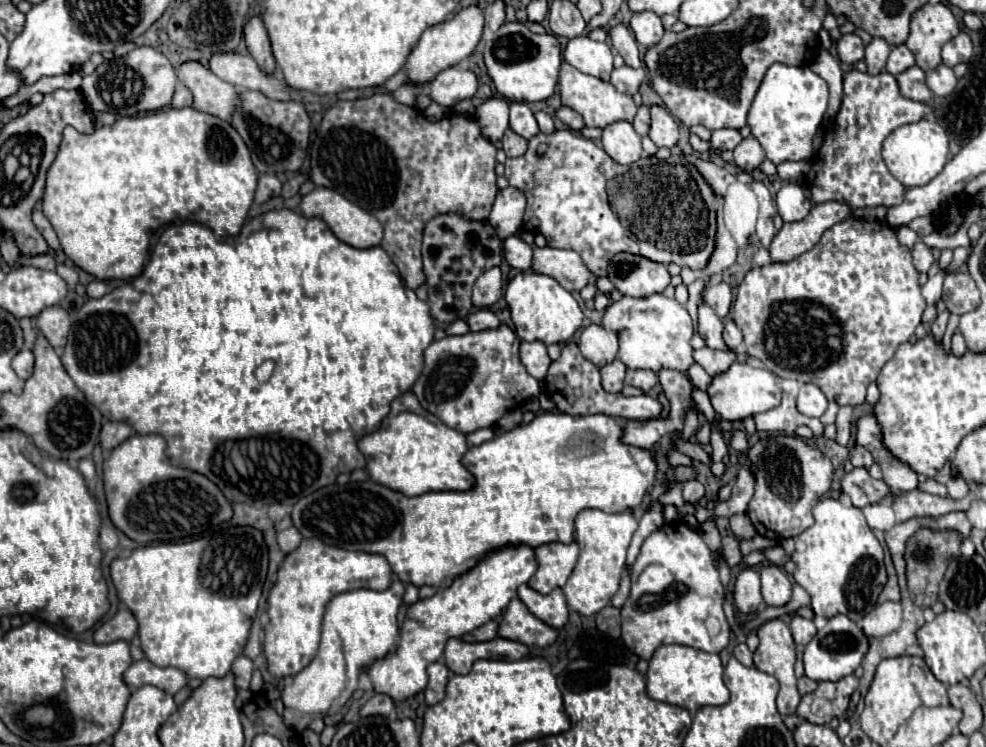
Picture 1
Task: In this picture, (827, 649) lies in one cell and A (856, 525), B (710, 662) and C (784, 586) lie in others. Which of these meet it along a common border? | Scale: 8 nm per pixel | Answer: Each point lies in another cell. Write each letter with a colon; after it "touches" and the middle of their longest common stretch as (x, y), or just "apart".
A: touches (844, 615)
B: apart
C: apart

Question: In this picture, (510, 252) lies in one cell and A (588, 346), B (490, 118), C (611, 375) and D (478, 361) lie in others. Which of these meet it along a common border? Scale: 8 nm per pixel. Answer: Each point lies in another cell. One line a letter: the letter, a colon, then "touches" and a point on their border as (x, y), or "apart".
A: apart
B: apart
C: apart
D: apart

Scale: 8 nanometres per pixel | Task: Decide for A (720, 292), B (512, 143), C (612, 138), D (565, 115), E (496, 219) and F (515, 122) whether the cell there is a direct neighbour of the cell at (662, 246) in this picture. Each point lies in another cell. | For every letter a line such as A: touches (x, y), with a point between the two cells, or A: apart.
A: apart
B: touches (522, 154)
C: touches (614, 159)
D: touches (572, 130)
E: touches (525, 201)
F: touches (534, 135)

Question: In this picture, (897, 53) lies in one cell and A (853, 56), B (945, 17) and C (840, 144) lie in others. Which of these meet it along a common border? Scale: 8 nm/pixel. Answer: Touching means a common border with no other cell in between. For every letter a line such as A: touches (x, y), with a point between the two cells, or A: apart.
A: apart
B: touches (912, 52)
C: touches (890, 72)

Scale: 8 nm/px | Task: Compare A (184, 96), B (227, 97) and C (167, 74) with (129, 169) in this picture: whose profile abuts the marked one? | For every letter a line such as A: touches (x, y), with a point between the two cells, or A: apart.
A: touches (180, 107)
B: touches (210, 113)
C: touches (142, 113)

